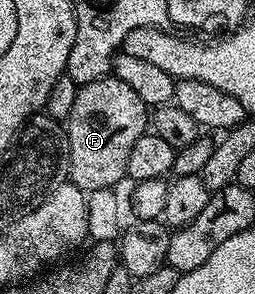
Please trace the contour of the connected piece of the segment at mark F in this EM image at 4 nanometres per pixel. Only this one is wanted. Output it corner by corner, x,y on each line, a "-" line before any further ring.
108,75
79,86
77,100
73,103
73,111
67,116
65,128
69,139
70,184
84,191
114,189
119,185
119,180
127,177
129,151
133,149
133,143
137,143
137,139
148,132
149,106
126,83
121,83
121,79

